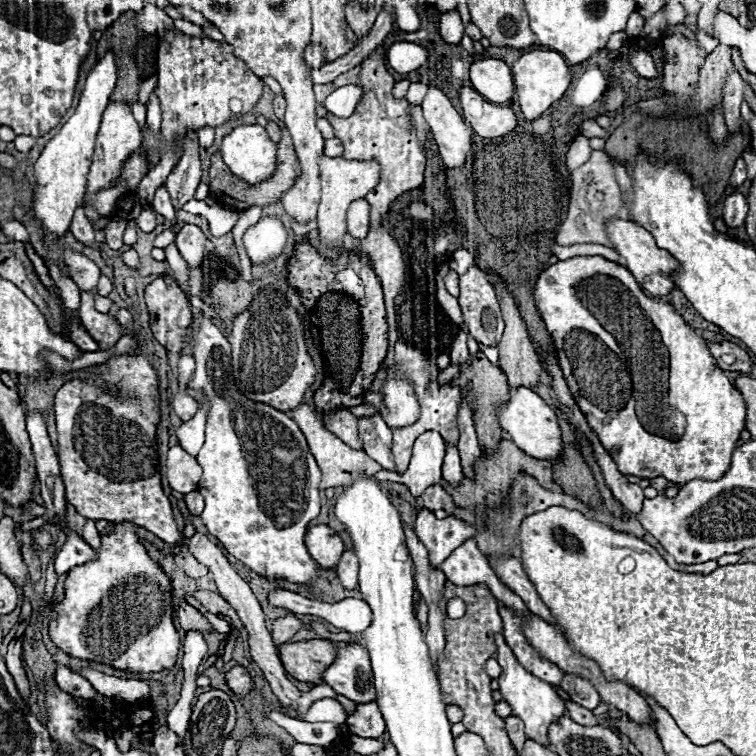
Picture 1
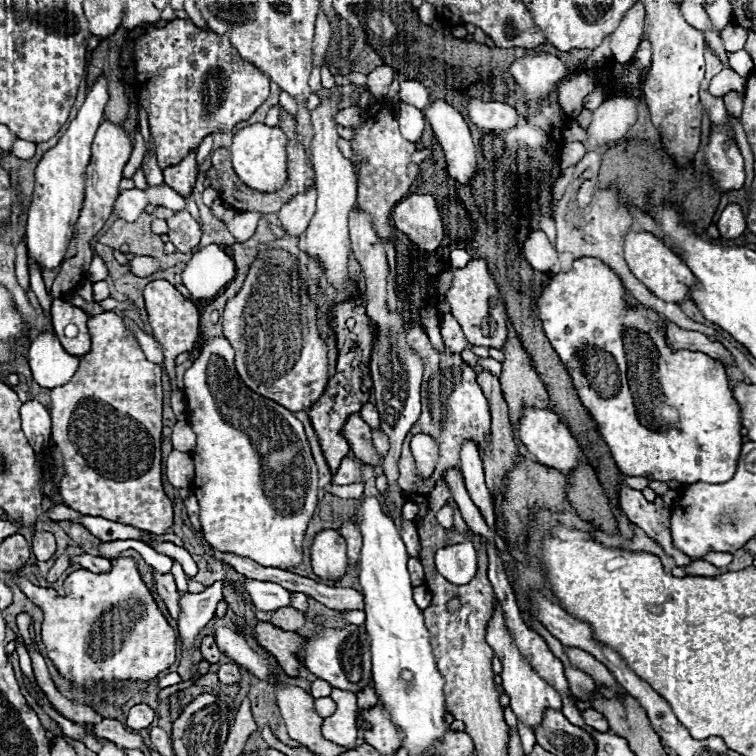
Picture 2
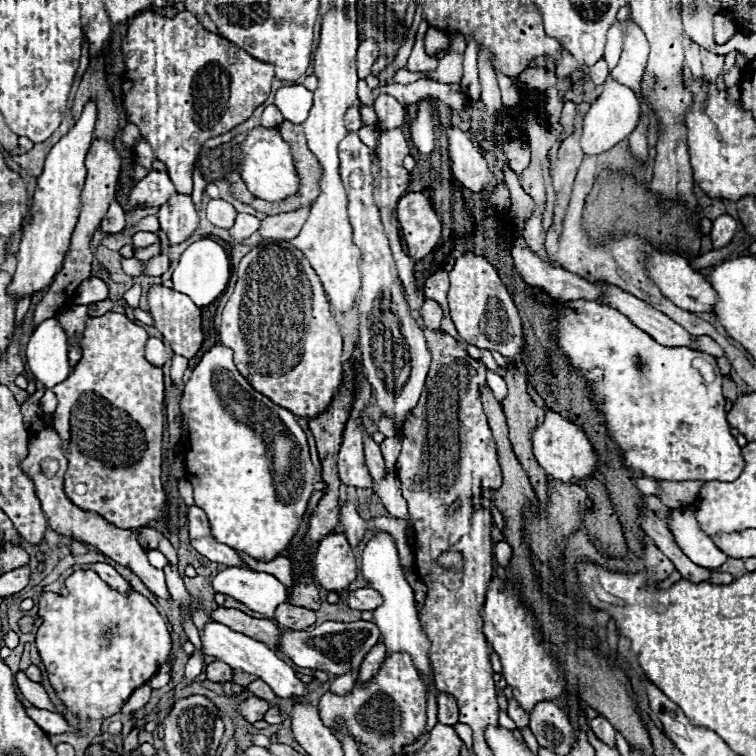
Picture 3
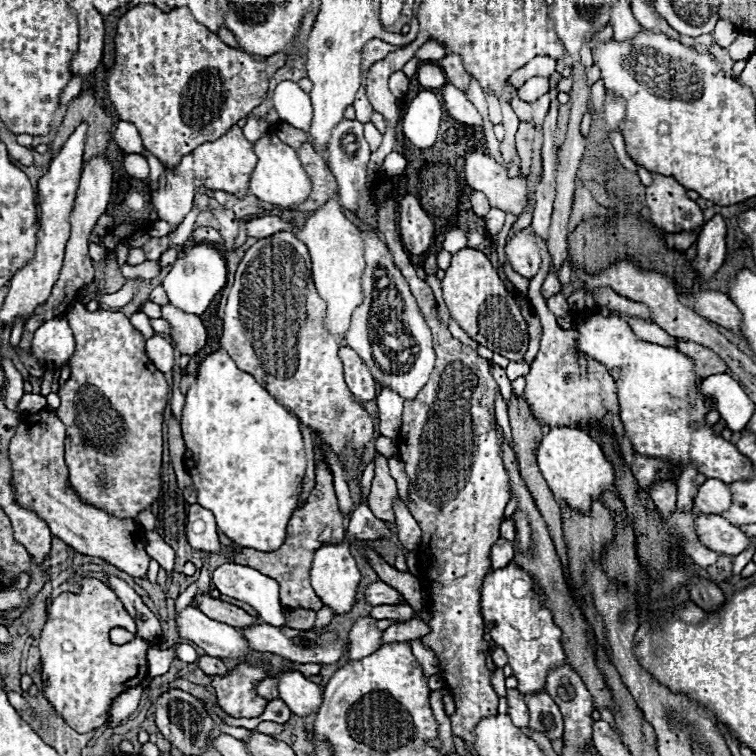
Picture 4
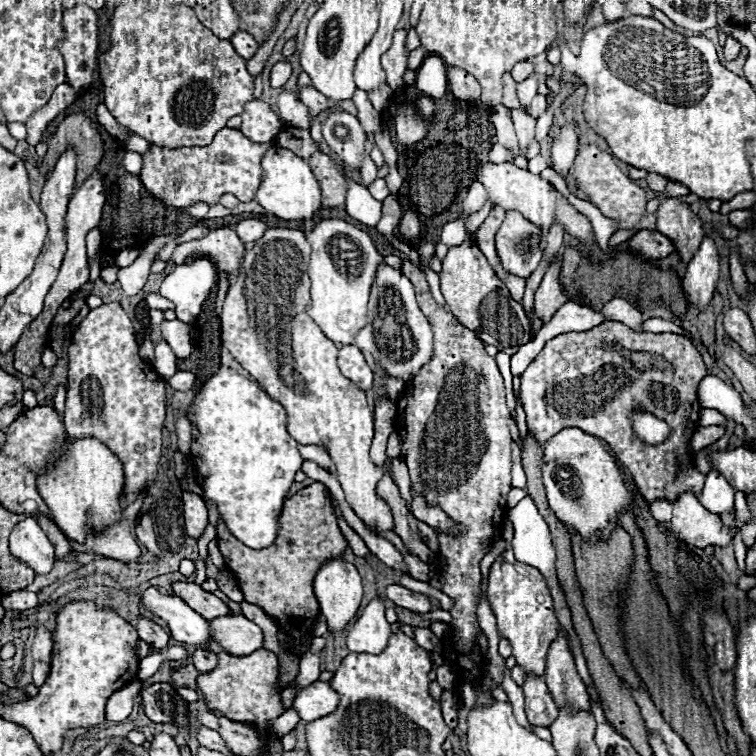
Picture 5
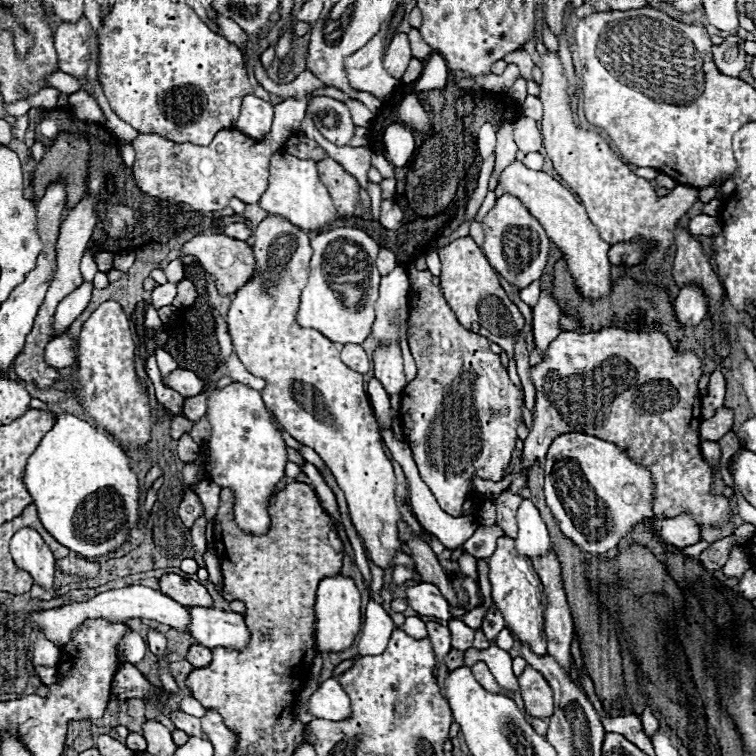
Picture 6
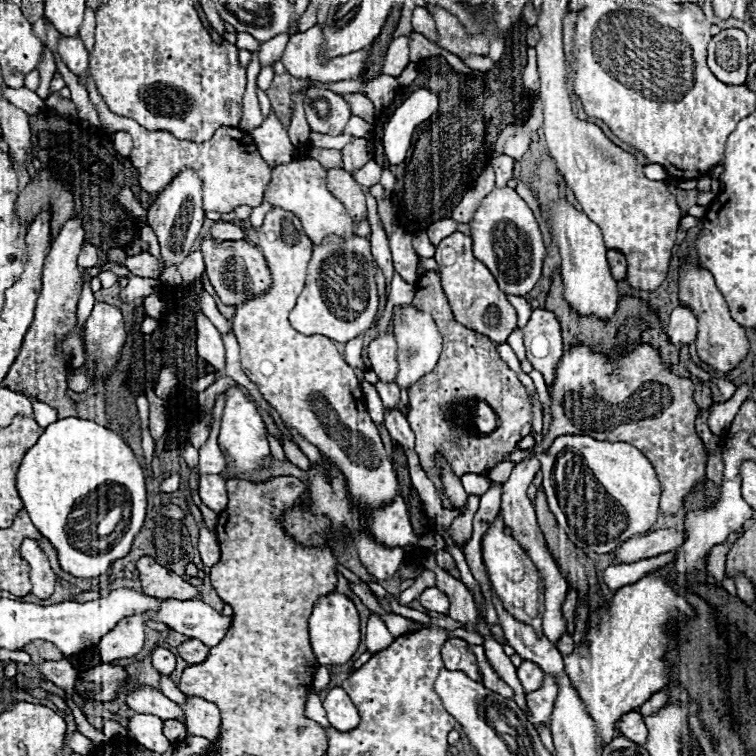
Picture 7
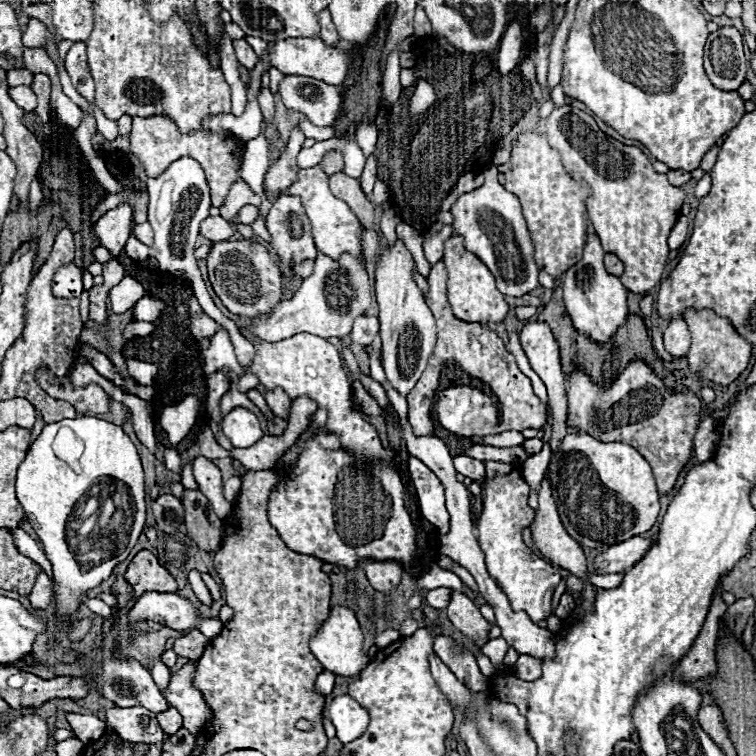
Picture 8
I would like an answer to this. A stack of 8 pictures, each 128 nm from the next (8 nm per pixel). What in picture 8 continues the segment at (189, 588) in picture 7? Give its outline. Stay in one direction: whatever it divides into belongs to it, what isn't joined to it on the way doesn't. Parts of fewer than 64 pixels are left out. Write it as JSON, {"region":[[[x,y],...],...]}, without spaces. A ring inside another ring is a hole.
{"region":[[[140,550],[134,556],[134,560],[130,562],[124,576],[134,586],[134,596],[126,604],[122,614],[128,612],[132,608],[132,604],[146,592],[170,592],[170,594],[178,592],[178,584],[176,584],[174,576],[164,566],[160,566],[156,556],[150,554],[148,550]]]}

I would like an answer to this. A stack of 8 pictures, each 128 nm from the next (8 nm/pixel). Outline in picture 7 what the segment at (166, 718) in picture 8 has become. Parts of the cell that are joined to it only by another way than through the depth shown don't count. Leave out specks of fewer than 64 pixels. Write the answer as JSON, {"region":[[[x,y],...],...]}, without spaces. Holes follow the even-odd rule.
{"region":[[[166,720],[164,722],[164,734],[172,744],[178,744],[186,738],[186,726],[178,720]]]}

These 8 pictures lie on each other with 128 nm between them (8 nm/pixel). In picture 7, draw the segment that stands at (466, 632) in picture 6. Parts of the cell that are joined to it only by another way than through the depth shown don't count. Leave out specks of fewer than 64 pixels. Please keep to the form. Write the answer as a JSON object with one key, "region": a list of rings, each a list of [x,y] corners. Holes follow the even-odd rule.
{"region":[[[470,645],[470,647],[476,656],[480,674],[482,676],[483,685],[493,692],[504,696],[505,698],[512,699],[514,696],[513,690],[504,681],[502,681],[492,669],[485,656],[483,646]]]}

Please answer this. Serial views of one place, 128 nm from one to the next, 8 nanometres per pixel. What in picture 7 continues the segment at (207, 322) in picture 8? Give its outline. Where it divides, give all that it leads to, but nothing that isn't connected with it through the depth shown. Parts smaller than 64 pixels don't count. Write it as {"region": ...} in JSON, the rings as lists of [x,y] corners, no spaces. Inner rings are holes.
{"region":[[[222,334],[222,340],[224,340],[224,346],[226,346],[226,368],[224,368],[224,370],[216,370],[214,380],[218,380],[220,376],[232,378],[236,384],[244,386],[244,388],[254,396],[254,400],[270,414],[270,406],[268,406],[268,402],[260,396],[258,386],[256,386],[256,384],[242,372],[242,368],[240,368],[240,354],[238,354],[238,342],[236,342],[236,338],[234,338],[232,334]]]}

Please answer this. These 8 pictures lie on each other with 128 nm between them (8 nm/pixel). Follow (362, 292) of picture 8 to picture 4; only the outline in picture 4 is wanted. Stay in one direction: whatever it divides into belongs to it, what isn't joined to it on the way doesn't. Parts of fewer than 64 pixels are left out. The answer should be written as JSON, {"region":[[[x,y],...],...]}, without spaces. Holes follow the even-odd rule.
{"region":[[[338,198],[326,200],[318,210],[312,212],[312,216],[304,222],[304,226],[296,232],[298,240],[302,240],[312,258],[312,278],[318,288],[318,294],[326,300],[328,312],[326,312],[326,328],[340,336],[350,326],[350,316],[354,308],[362,302],[362,284],[360,276],[364,270],[364,246],[360,238],[360,230],[344,216],[342,206]]]}

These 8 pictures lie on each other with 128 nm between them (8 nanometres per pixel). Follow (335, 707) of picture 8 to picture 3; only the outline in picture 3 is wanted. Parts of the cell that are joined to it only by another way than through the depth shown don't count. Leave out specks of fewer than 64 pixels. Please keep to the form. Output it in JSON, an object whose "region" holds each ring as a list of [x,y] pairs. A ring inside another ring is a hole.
{"region":[[[208,622],[206,628],[204,628],[204,632],[200,634],[200,638],[202,638],[202,650],[204,650],[204,654],[216,656],[218,660],[226,662],[234,670],[240,668],[240,670],[244,670],[248,674],[254,674],[256,678],[264,680],[274,690],[276,696],[280,696],[280,698],[292,698],[292,696],[304,696],[306,694],[306,688],[296,678],[296,672],[288,664],[284,664],[276,656],[276,652],[270,650],[266,644],[262,644],[258,640],[252,640],[252,638],[248,638],[244,634],[238,634],[238,632],[230,630],[228,626],[220,624],[220,622]]]}

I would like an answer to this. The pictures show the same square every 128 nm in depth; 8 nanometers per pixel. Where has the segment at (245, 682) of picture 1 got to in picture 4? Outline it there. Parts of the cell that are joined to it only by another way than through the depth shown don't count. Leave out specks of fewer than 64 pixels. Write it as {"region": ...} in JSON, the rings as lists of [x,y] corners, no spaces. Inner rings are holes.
{"region":[[[202,656],[198,658],[198,666],[200,670],[204,670],[204,674],[208,676],[226,676],[228,674],[228,668],[222,660],[218,658],[210,658],[210,656]]]}

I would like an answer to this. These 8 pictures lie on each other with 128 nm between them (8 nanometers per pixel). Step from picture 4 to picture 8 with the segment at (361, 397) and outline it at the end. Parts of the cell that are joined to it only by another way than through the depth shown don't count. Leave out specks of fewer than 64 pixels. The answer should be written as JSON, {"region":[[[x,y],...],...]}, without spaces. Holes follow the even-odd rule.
{"region":[[[362,316],[354,322],[354,328],[352,328],[352,342],[354,344],[360,344],[360,346],[368,346],[372,342],[372,338],[378,334],[380,330],[380,322],[378,318],[372,318],[372,316]]]}

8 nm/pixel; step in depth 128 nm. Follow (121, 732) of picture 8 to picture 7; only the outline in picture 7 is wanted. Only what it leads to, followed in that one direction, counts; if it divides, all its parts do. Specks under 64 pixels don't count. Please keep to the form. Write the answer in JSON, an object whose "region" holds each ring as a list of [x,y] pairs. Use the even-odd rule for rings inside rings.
{"region":[[[136,714],[128,722],[130,736],[136,738],[136,742],[142,744],[144,748],[158,754],[168,752],[172,746],[168,738],[162,734],[162,728],[164,728],[164,722],[154,714]]]}

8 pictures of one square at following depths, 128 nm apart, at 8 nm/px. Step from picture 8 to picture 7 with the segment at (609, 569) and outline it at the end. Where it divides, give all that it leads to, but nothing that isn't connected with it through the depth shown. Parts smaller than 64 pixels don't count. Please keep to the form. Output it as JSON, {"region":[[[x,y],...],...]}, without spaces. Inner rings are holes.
{"region":[[[660,528],[646,536],[630,538],[616,550],[616,560],[638,562],[644,558],[654,558],[662,552],[676,550],[684,544],[684,532],[678,528]]]}

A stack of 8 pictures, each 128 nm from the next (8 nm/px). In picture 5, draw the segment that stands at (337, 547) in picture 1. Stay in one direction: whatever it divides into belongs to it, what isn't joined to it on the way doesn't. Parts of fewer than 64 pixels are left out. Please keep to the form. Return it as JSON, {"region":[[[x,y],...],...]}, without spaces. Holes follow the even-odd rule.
{"region":[[[330,558],[330,560],[326,560],[320,566],[320,570],[314,576],[314,594],[318,598],[320,612],[326,618],[328,630],[330,632],[344,630],[346,624],[358,612],[358,606],[360,606],[360,600],[362,600],[362,580],[360,580],[360,574],[354,568],[354,564],[346,562],[344,558]]]}

